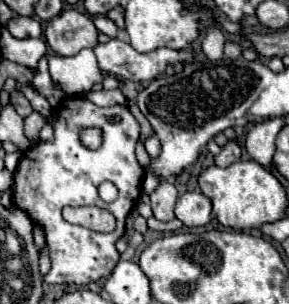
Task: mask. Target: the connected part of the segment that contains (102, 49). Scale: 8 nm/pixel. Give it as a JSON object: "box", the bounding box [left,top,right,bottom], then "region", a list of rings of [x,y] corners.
{"box":[94,39,192,83],"region":[[[110,39],[104,45],[96,45],[94,53],[98,57],[100,69],[108,75],[122,77],[126,81],[140,81],[148,83],[164,73],[168,65],[178,61],[190,61],[192,51],[182,49],[156,49],[150,53],[138,53],[130,43],[120,39]]]}

